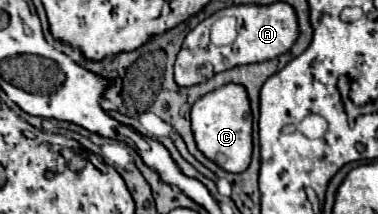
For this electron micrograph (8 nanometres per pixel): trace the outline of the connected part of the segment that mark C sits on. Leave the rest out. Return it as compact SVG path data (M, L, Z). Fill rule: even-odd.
M229 83L223 85L201 99L191 107L191 131L199 151L217 163L223 171L243 173L251 163L253 139L251 139L251 109L245 87Z

